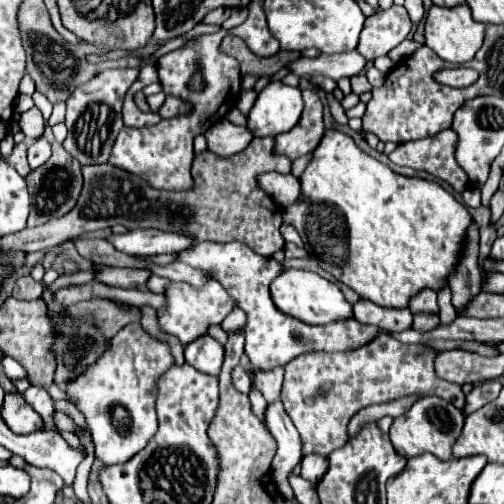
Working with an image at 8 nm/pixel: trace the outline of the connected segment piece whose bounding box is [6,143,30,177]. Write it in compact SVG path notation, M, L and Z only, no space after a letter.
M20 143L14 147L12 155L6 157L6 161L10 161L10 165L22 175L26 177L30 173L30 165L28 165L28 159L26 159L26 143Z

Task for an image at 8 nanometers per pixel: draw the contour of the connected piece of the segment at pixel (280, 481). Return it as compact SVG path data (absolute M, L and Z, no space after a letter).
M282 401L268 405L266 425L278 443L278 451L274 455L270 475L272 475L278 491L284 497L292 499L294 495L292 495L292 489L288 485L288 473L302 461L302 441L298 437L298 431L294 429L290 417L282 409Z

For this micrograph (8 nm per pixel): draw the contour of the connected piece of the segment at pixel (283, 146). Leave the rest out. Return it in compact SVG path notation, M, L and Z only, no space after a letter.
M304 89L302 97L304 97L304 113L298 125L292 131L280 133L276 137L276 151L290 157L292 161L298 159L300 155L312 153L318 147L322 135L326 133L322 121L322 101L318 93L314 89Z

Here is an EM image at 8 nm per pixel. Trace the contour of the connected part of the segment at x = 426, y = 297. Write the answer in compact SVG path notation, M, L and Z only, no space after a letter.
M424 289L420 291L416 297L410 299L410 311L412 315L418 315L418 313L438 313L438 303L436 303L436 293L430 291L430 289Z

